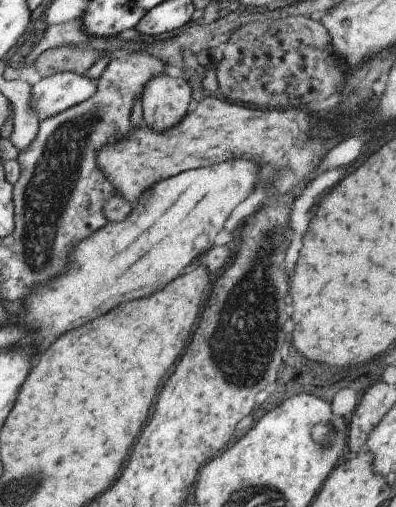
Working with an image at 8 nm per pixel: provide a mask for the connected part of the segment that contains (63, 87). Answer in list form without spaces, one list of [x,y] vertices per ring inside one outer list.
[[[56,72],[46,74],[45,78],[40,79],[30,87],[31,91],[28,103],[30,104],[30,109],[34,112],[34,115],[39,119],[40,122],[41,120],[54,116],[56,113],[59,113],[60,111],[63,111],[76,103],[82,102],[94,92],[95,86],[96,80],[94,77],[89,77],[87,73],[82,74],[81,76],[79,74],[74,74],[73,72]]]

